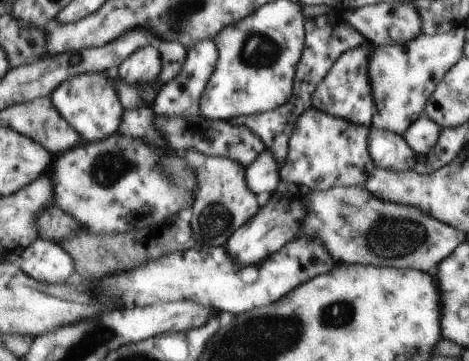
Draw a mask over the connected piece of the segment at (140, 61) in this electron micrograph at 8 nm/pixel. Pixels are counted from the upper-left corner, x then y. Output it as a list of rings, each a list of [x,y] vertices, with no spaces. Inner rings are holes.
[[[148,45],[128,57],[117,73],[130,85],[156,83],[164,71],[162,60],[162,51],[156,45]]]

